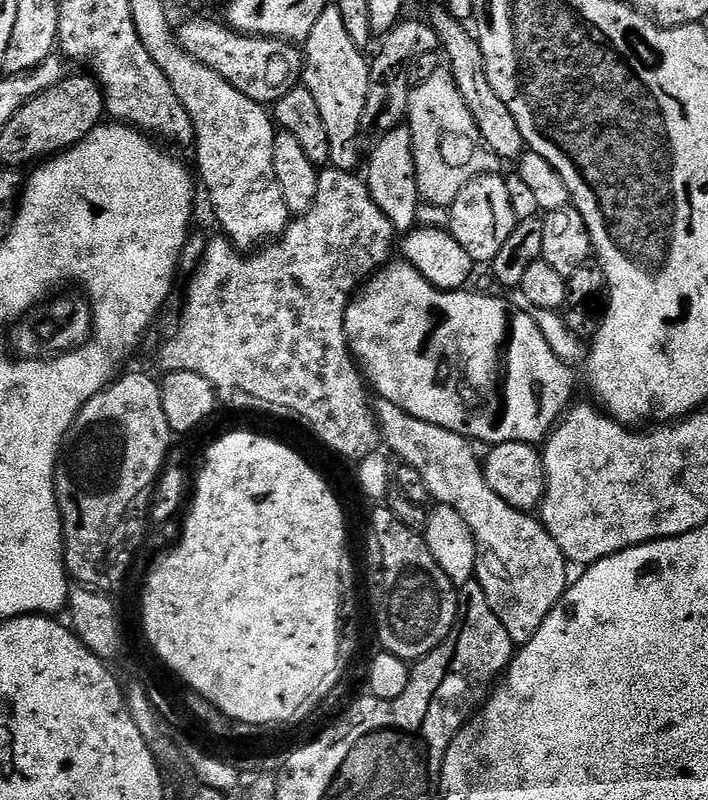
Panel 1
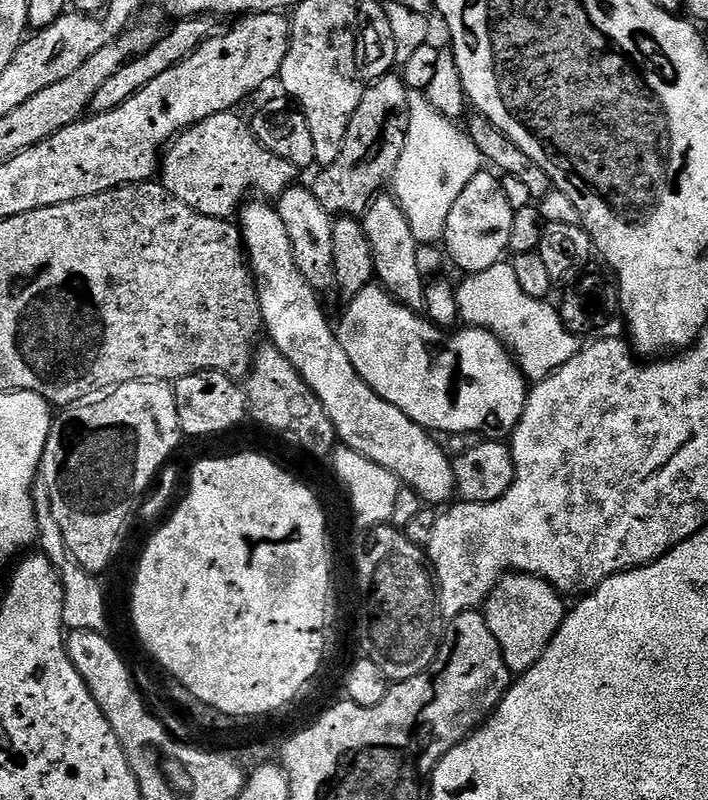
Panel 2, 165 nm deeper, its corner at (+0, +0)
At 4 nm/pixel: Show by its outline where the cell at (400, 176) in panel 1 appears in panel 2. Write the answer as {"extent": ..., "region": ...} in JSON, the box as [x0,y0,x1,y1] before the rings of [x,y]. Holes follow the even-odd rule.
{"extent":[362,194,426,309],"region":[[[381,194],[372,201],[362,217],[364,233],[372,247],[374,276],[381,288],[407,308],[423,309],[426,277],[418,272],[418,241],[410,230],[410,222],[400,209],[395,195]]]}

